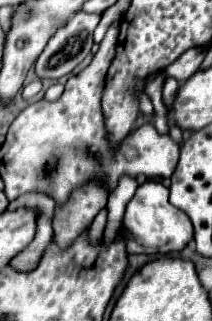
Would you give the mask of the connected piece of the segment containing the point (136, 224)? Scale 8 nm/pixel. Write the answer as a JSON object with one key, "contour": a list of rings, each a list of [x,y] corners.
{"contour":[[[145,182],[137,188],[135,196],[127,204],[125,216],[125,238],[127,238],[127,250],[129,254],[169,254],[169,252],[181,252],[191,240],[193,240],[193,224],[187,214],[183,214],[179,208],[175,208],[169,202],[169,188],[157,182]]]}

